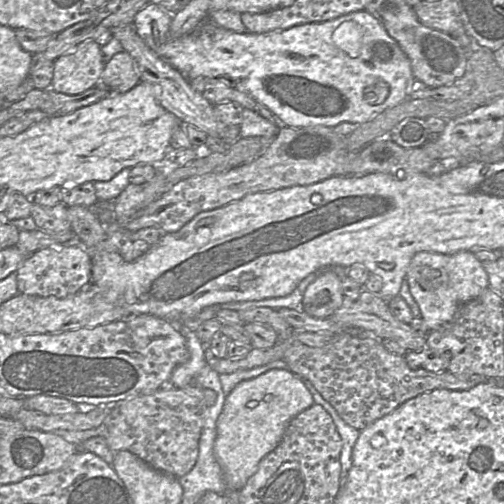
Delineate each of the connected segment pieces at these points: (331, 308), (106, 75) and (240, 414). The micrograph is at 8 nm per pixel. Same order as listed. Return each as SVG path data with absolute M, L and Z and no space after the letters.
M322 271L305 290L300 310L311 317L327 319L340 308L343 301L340 275Z
M123 51L106 62L101 74L101 85L111 93L125 93L140 82L140 71L132 56Z
M273 369L234 387L225 397L214 444L215 458L229 491L239 492L244 487L261 460L281 442L289 422L313 404L302 379L289 370Z

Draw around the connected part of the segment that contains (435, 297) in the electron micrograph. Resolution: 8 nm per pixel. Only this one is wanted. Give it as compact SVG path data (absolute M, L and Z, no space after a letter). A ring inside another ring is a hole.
M466 251L453 254L416 253L405 280L429 332L450 321L464 304L477 298L489 287L488 275L481 262L473 253Z

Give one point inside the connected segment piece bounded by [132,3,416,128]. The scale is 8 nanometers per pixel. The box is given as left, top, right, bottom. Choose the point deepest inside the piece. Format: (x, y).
(349, 69)

